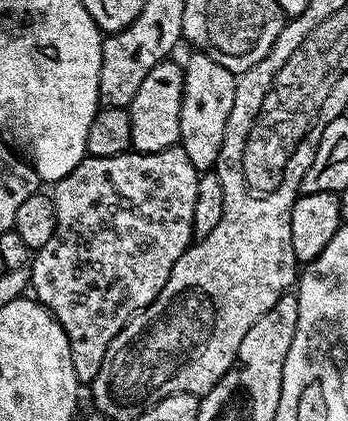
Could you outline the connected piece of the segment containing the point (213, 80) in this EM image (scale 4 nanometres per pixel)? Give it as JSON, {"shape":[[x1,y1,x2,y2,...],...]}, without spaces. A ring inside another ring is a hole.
{"shape":[[192,53,192,58,183,66,183,99,181,100,181,116,179,117,178,145,183,147,185,156,189,156,189,164,197,172,211,172,215,169,215,161,221,152,221,140,225,140,225,124,229,124,229,112,233,112,233,96,237,76,229,72,229,68,221,68,217,60,207,54]]}

